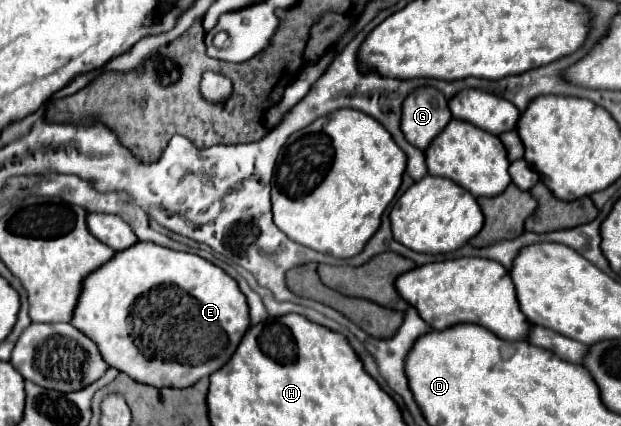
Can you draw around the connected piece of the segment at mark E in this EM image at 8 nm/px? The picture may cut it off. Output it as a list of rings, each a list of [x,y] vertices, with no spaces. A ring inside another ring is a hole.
[[[138,241],[138,243],[134,243],[132,247],[128,247],[120,253],[116,251],[116,255],[108,263],[104,263],[104,267],[98,267],[96,271],[92,271],[92,275],[88,275],[88,279],[84,279],[84,287],[80,291],[80,301],[76,305],[76,311],[74,311],[74,317],[72,317],[70,323],[78,331],[84,331],[96,343],[96,347],[100,347],[100,355],[104,355],[104,361],[110,367],[130,375],[134,381],[144,383],[144,385],[152,385],[152,387],[190,387],[200,377],[208,377],[214,371],[218,371],[230,359],[230,355],[236,351],[244,331],[250,327],[250,317],[248,317],[246,299],[240,293],[236,281],[230,275],[226,275],[220,267],[216,267],[210,261],[206,261],[198,255],[192,255],[192,253],[172,251],[172,249],[166,249],[166,247],[156,245],[156,243]]]

